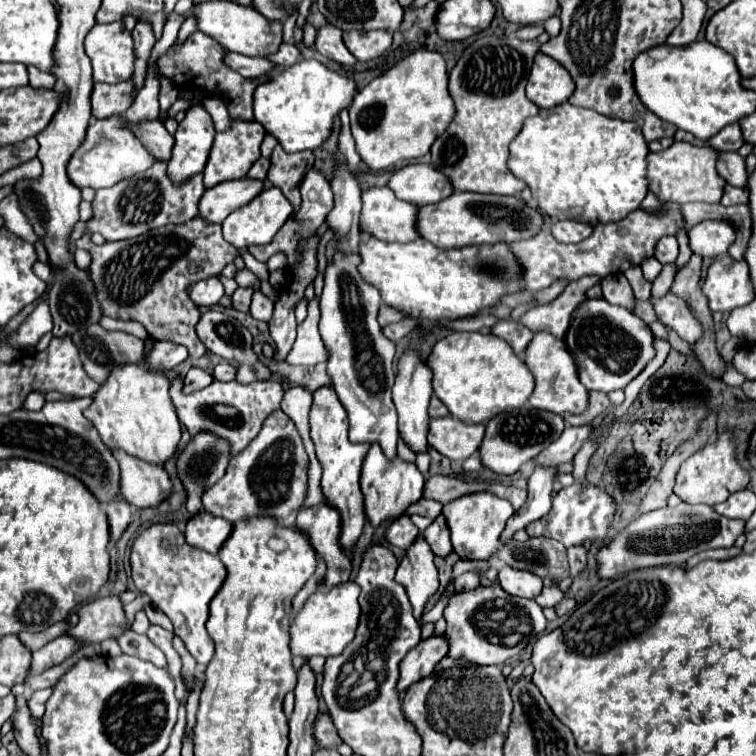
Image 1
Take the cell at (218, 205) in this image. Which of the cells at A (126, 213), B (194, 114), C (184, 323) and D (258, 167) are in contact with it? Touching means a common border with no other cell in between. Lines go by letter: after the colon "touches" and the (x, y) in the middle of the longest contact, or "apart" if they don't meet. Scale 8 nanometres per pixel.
A: touches (198, 202)
B: apart
C: touches (208, 221)
D: touches (255, 178)

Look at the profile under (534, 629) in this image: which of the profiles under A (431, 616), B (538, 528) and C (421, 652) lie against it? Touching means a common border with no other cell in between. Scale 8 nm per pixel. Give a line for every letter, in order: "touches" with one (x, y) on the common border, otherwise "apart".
A: touches (445, 607)
B: apart
C: touches (447, 643)

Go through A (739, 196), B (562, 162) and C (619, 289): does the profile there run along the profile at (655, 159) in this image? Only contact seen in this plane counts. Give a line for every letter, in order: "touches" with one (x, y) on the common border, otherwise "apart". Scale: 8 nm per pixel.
A: touches (722, 193)
B: touches (647, 171)
C: apart

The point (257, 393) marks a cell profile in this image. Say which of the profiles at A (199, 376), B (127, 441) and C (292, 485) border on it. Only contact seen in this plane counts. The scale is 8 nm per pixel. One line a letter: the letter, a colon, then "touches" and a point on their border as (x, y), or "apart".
A: touches (195, 390)
B: touches (170, 397)
C: touches (258, 433)

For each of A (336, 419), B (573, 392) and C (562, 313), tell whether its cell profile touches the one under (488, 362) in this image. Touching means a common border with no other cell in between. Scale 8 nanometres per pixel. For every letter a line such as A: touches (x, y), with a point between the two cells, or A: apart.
A: apart
B: touches (533, 375)
C: apart

